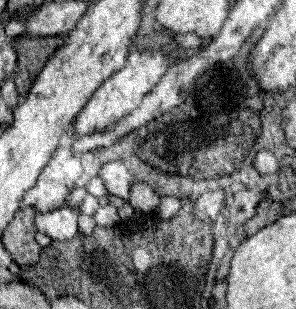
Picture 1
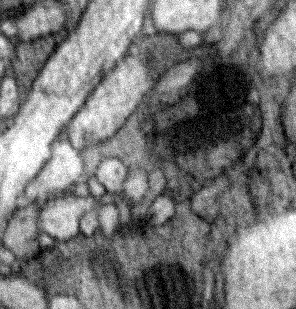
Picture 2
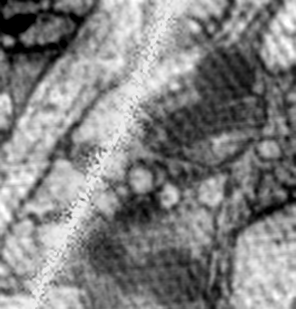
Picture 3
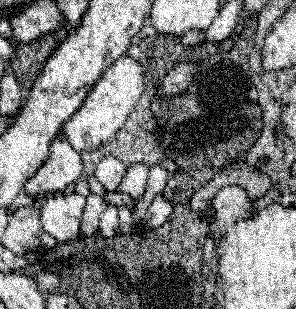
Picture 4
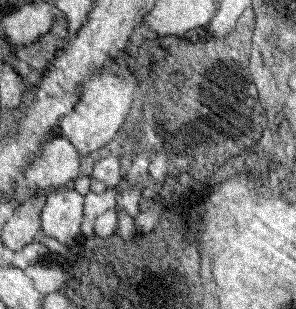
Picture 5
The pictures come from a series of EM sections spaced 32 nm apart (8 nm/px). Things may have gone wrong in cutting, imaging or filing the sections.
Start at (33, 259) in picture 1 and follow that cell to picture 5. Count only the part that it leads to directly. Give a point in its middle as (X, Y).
(23, 227)

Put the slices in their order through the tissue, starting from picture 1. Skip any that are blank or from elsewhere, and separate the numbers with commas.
1, 3, 2, 4, 5

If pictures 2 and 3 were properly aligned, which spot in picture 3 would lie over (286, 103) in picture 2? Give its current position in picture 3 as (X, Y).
(290, 91)

